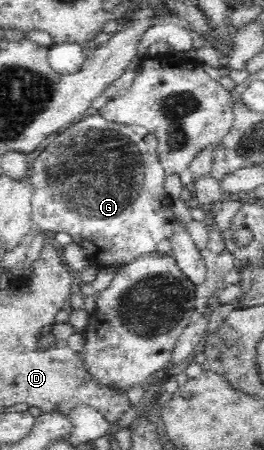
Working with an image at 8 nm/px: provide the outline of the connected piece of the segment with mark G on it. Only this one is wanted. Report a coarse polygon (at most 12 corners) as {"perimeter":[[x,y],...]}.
{"perimeter":[[90,111],[34,158],[33,226],[117,268],[172,236],[156,135]]}

